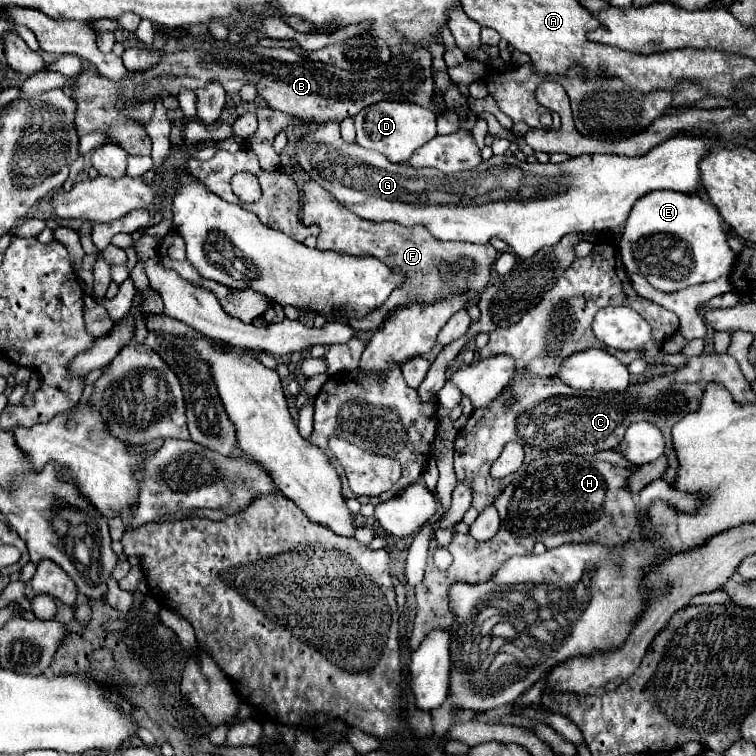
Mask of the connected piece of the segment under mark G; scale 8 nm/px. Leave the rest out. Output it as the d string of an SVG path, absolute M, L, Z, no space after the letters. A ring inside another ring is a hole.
M336 122L316 126L316 130L298 138L296 162L306 170L312 180L326 188L340 204L366 220L394 220L402 226L424 224L430 234L438 240L466 240L486 244L492 236L498 236L510 244L510 248L520 258L530 258L538 250L554 246L562 236L572 232L600 232L622 226L636 198L652 190L674 190L682 194L696 194L700 186L700 162L722 144L712 132L676 132L666 142L654 146L648 154L642 156L614 156L614 154L584 154L570 158L560 164L530 164L518 160L512 154L492 156L488 162L482 162L478 168L458 174L442 174L434 168L412 168L408 164L392 164L386 156L372 150L362 150L358 144L346 146L340 138L340 128ZM482 172L506 172L510 182L504 180L494 184L490 190L482 190Z

